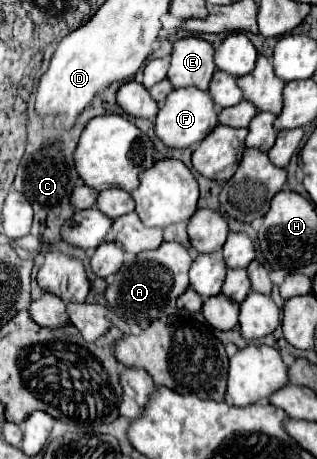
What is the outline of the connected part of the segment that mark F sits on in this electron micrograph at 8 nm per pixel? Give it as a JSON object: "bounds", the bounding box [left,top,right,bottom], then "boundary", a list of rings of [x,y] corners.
{"bounds":[155,88,217,148],"boundary":[[[177,88],[169,94],[155,118],[155,134],[169,148],[189,148],[199,144],[217,126],[217,112],[211,96],[199,88]]]}

